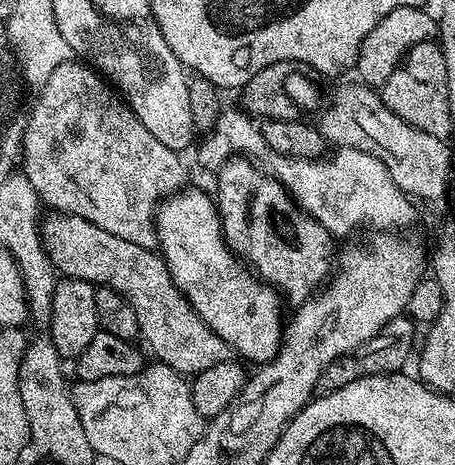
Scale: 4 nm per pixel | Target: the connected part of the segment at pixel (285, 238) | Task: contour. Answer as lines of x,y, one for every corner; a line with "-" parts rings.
231,157
217,173
216,204
228,247
246,262
259,281
278,290
289,304
291,301
291,306
297,307
315,296
335,268
336,238
299,209
285,187
263,173
253,161

